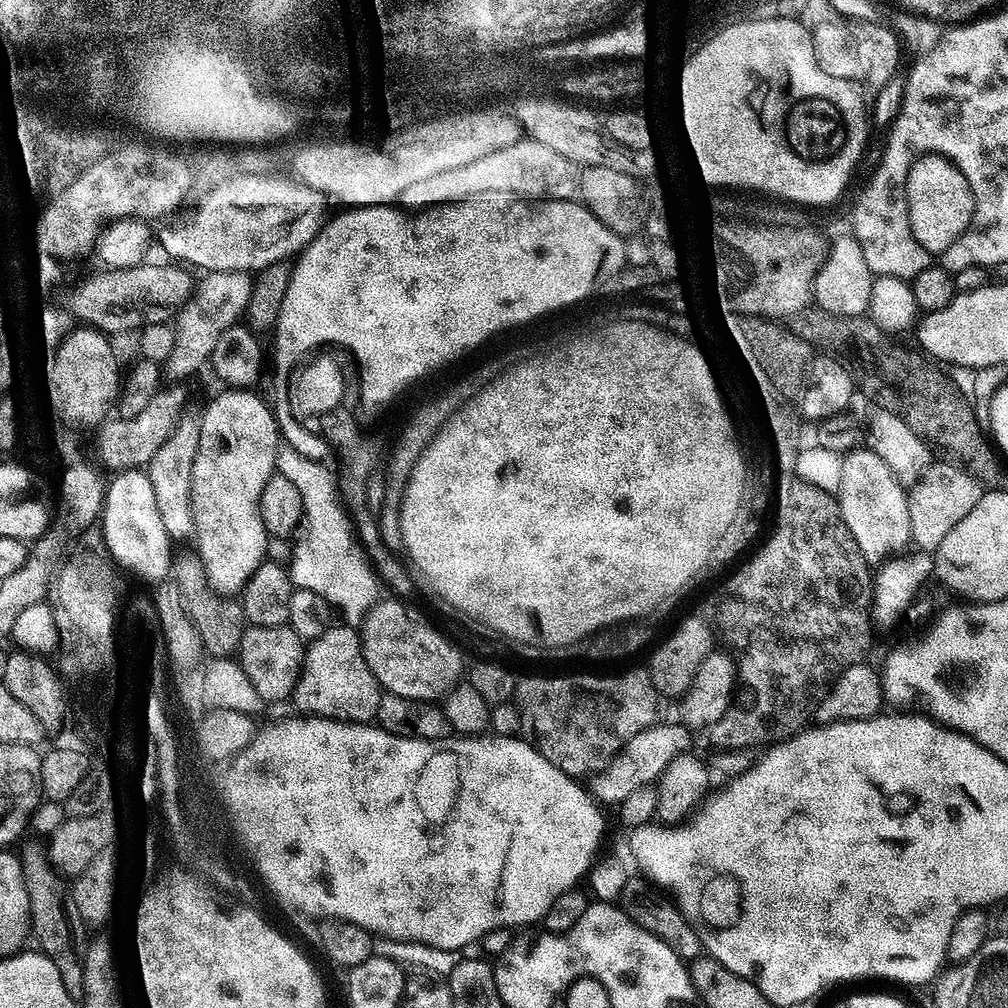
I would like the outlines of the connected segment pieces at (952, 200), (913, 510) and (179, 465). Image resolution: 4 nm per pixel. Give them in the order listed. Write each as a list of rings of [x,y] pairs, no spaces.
[[[925,153],[912,163],[906,179],[910,192],[910,222],[919,244],[930,254],[941,255],[972,227],[976,196],[965,174],[949,158]]]
[[[933,462],[918,483],[907,489],[907,494],[912,544],[920,547],[917,549],[921,553],[932,554],[942,538],[946,538],[946,534],[950,534],[950,530],[954,530],[954,526],[958,526],[958,522],[962,522],[962,518],[974,510],[974,506],[978,506],[982,486],[963,468],[947,462]]]
[[[181,419],[146,467],[150,482],[154,486],[154,494],[158,498],[158,514],[162,514],[162,522],[166,522],[168,535],[176,542],[186,539],[188,535],[191,537],[196,527],[196,519],[192,516],[192,471],[194,454],[198,454],[199,437],[199,419]]]

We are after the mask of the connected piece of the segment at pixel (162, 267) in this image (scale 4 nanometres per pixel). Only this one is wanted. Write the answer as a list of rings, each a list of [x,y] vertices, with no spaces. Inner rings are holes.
[[[140,262],[131,268],[112,268],[107,270],[108,272],[88,277],[77,286],[77,295],[66,303],[66,308],[75,317],[84,319],[81,321],[104,329],[110,334],[167,321],[173,309],[183,308],[192,297],[193,273],[187,267],[177,266],[172,262],[148,263]]]

